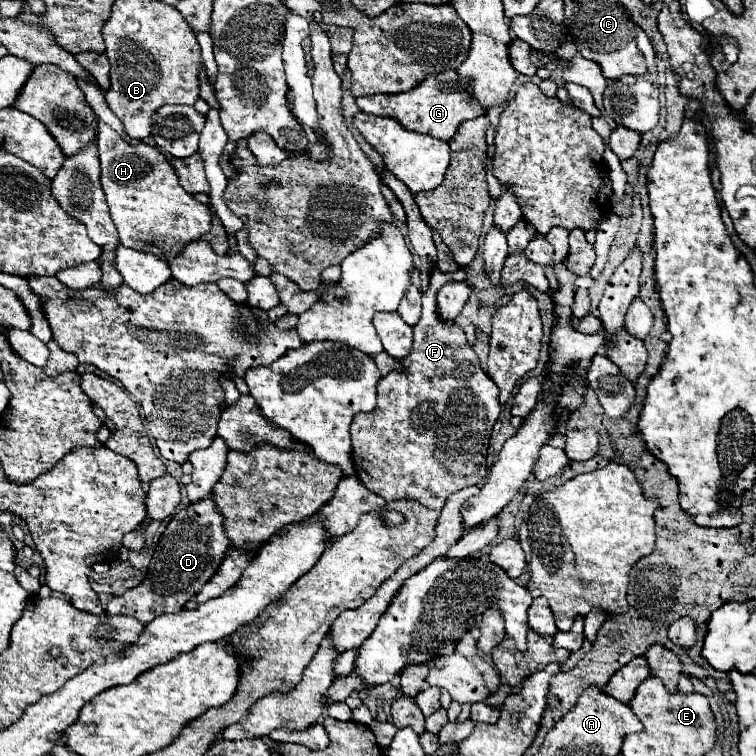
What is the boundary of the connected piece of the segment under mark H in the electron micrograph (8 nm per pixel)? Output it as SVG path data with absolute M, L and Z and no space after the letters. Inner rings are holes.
M77 79L87 105L97 117L97 145L101 157L101 187L111 209L113 223L123 247L153 253L163 261L179 253L179 247L191 243L211 229L211 209L183 191L167 157L153 145L127 139L123 125L105 103L103 91L85 79Z

